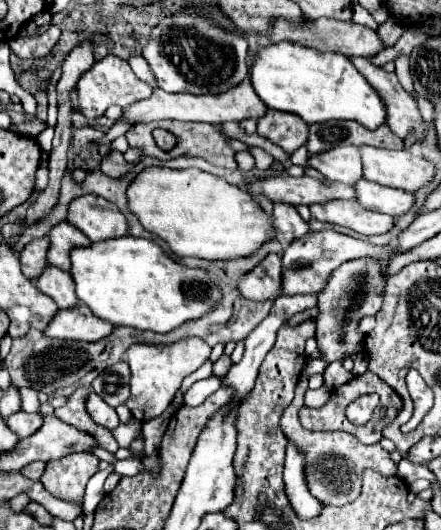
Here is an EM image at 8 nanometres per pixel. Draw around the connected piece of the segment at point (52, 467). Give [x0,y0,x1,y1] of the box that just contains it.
[41,453,99,501]

